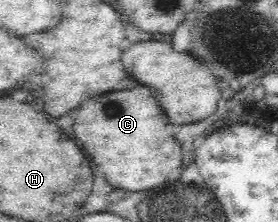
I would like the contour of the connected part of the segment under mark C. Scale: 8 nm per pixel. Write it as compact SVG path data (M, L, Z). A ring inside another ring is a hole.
M147 87L109 91L91 97L75 109L75 123L73 123L73 131L77 139L83 143L91 161L95 161L103 169L105 179L113 187L127 191L153 189L159 183L163 183L173 169L181 167L181 145L177 145L177 141L167 135L165 127L167 127L167 115L163 113L163 109L159 107L159 103L155 101L153 93Z

